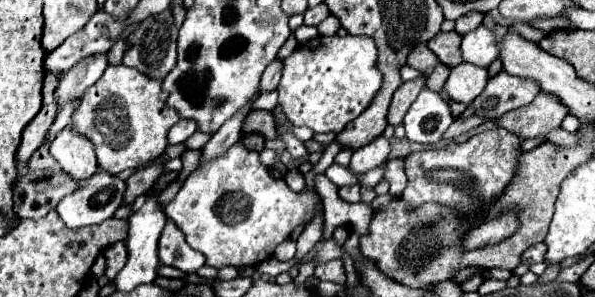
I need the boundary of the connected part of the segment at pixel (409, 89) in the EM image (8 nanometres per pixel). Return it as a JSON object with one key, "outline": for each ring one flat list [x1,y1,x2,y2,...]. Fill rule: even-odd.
{"outline":[[415,79,415,81,407,81,407,83,401,83,401,87,393,93,393,99,391,99,391,105,389,105,389,113,387,113,387,123,397,127,403,123,403,117,409,109,409,105,415,101,417,93,421,91,421,87,425,85,425,79]]}

